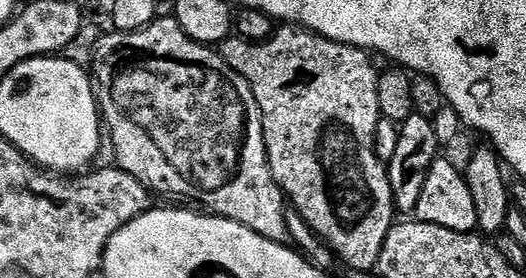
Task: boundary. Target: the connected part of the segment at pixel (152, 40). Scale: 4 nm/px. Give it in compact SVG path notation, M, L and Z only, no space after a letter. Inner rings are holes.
M159 16L152 24L140 28L136 32L103 33L94 46L92 55L92 81L98 100L101 121L108 131L108 138L114 141L114 158L117 169L128 172L140 180L155 195L158 194L179 194L182 198L191 198L199 202L199 207L205 208L209 213L219 217L232 220L236 224L246 226L252 232L264 236L273 242L285 243L290 237L286 227L286 215L288 213L288 202L282 193L282 189L276 184L276 180L270 171L270 161L266 155L266 141L264 140L264 128L262 127L262 113L256 104L256 96L244 80L244 76L237 74L232 67L222 59L217 49L201 42L194 42L180 28L180 24L173 16Z

